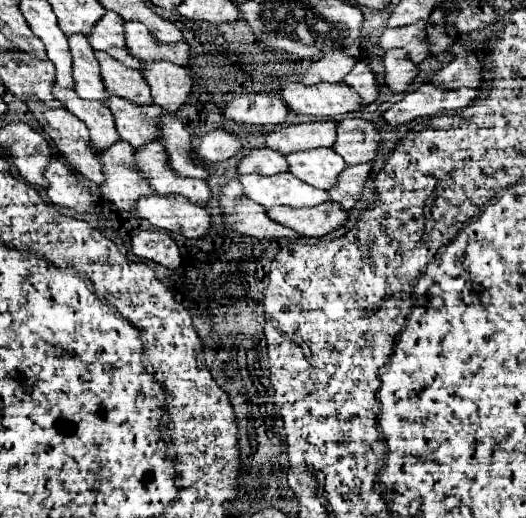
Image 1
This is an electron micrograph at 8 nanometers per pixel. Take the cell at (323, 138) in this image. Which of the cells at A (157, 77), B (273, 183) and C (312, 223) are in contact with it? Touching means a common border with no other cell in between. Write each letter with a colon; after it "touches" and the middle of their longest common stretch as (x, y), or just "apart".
A: apart
B: apart
C: apart

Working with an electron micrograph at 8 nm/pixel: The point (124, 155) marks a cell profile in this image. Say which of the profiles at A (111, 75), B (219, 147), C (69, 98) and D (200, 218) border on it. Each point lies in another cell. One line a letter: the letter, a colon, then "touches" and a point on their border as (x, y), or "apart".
A: apart
B: apart
C: touches (111, 146)
D: touches (139, 200)

